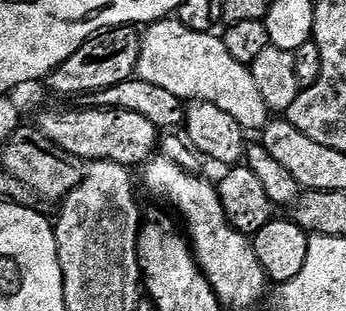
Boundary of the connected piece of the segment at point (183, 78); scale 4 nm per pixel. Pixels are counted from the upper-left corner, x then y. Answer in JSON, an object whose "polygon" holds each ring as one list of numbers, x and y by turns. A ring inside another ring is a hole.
{"polygon":[[176,18,157,20,143,29,136,76,154,86,163,86,185,102,208,100,230,114,238,126,259,133,268,125,270,110,252,77,251,67,226,50,223,39,211,32,190,30]]}

